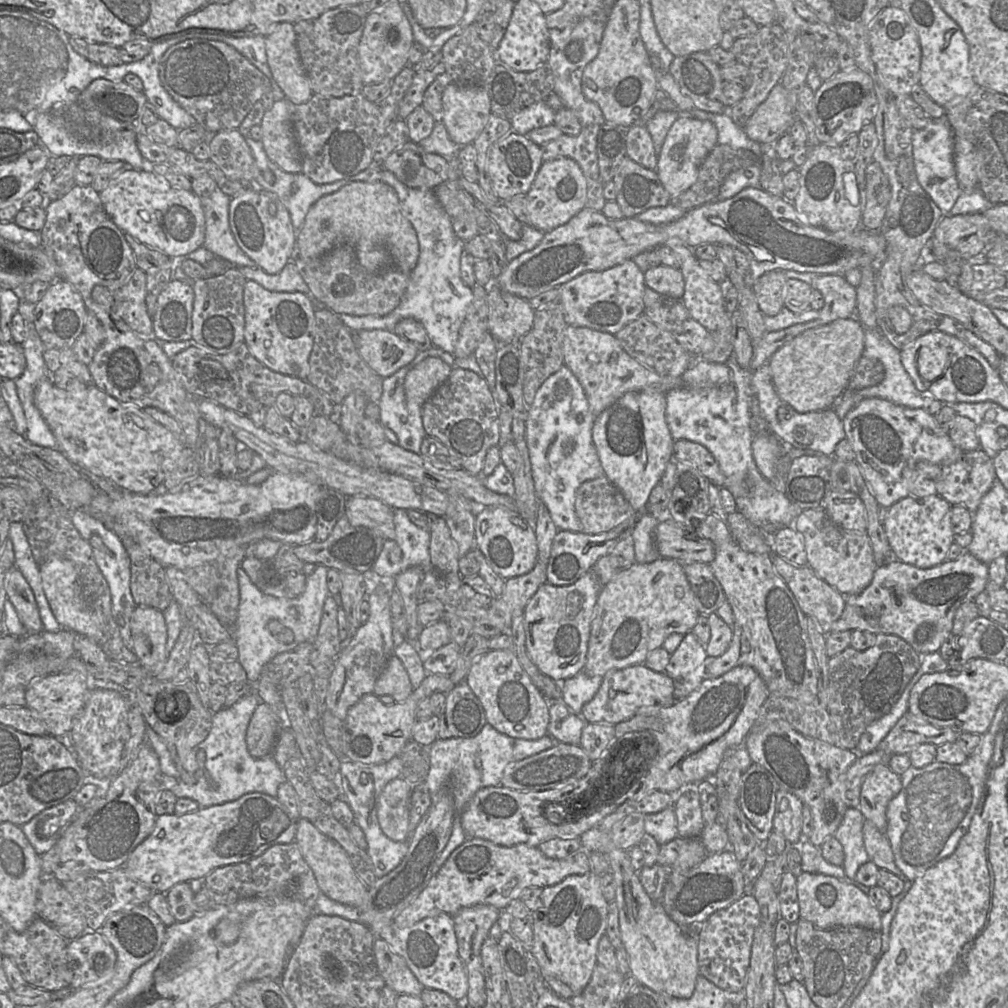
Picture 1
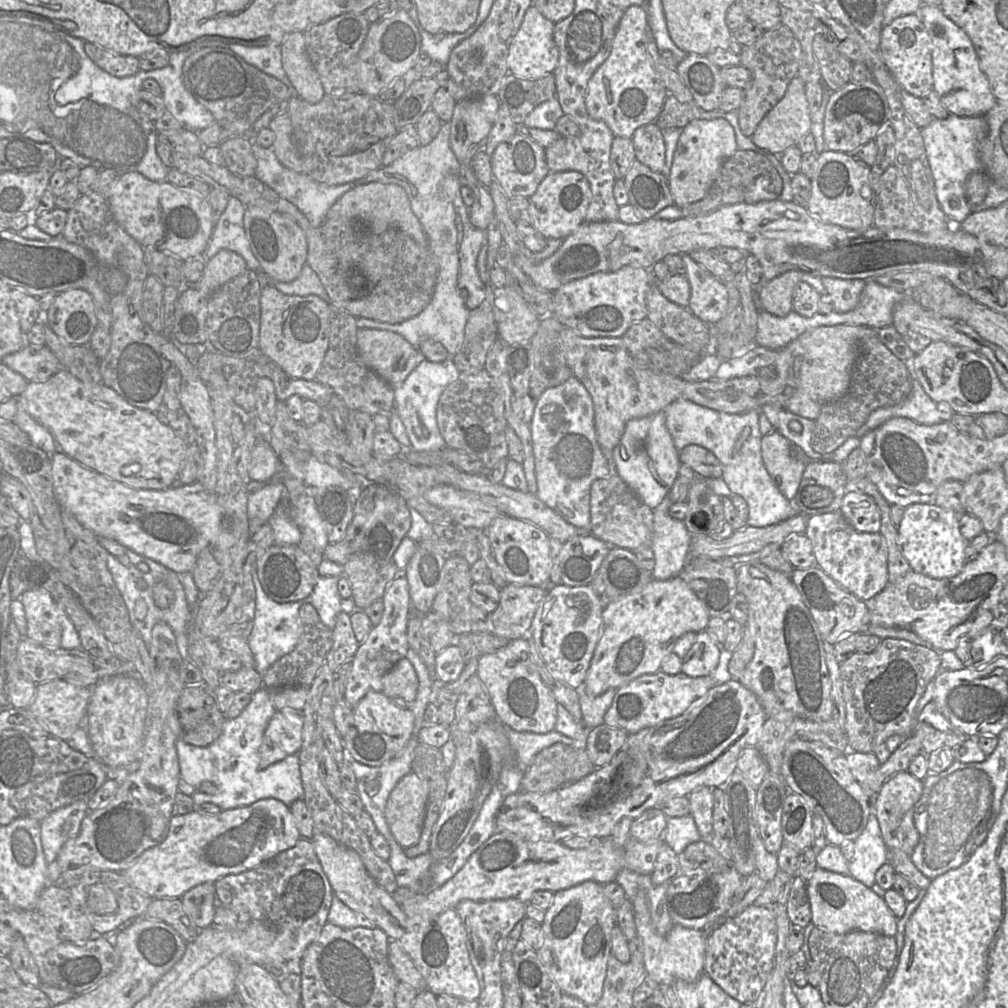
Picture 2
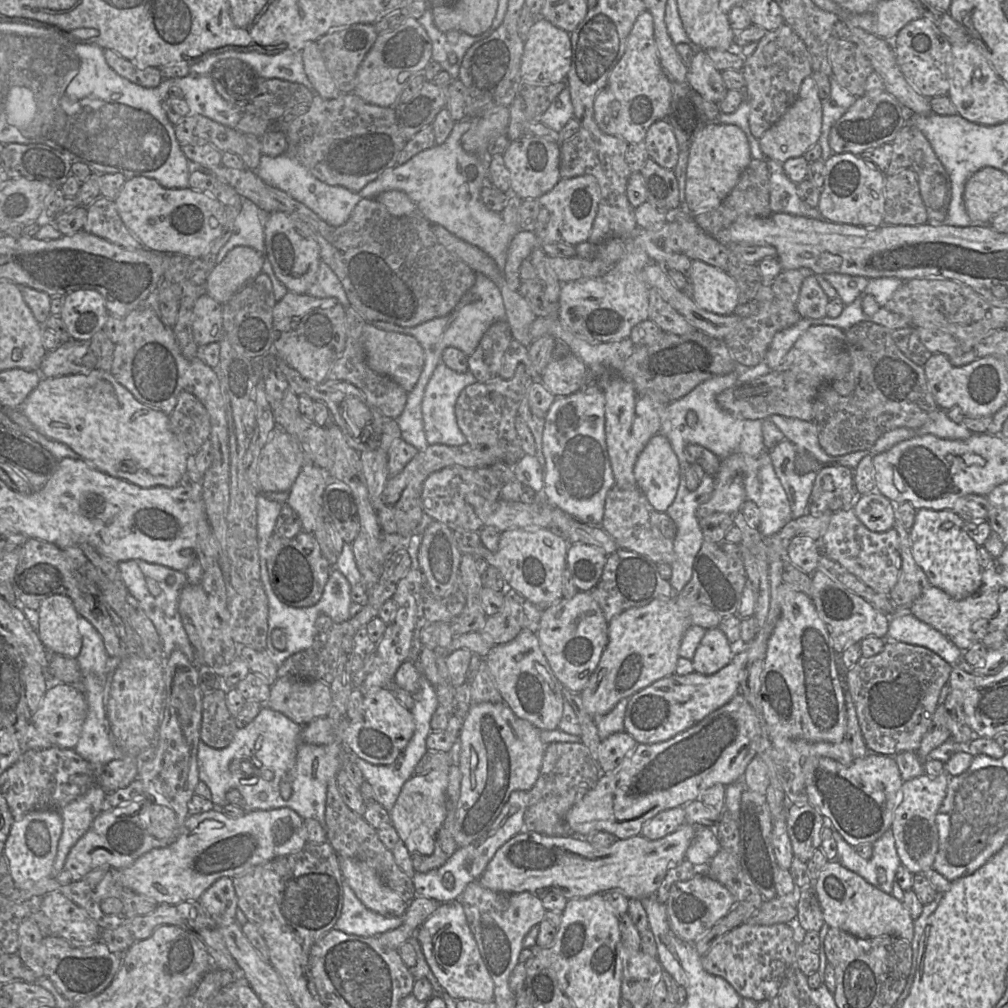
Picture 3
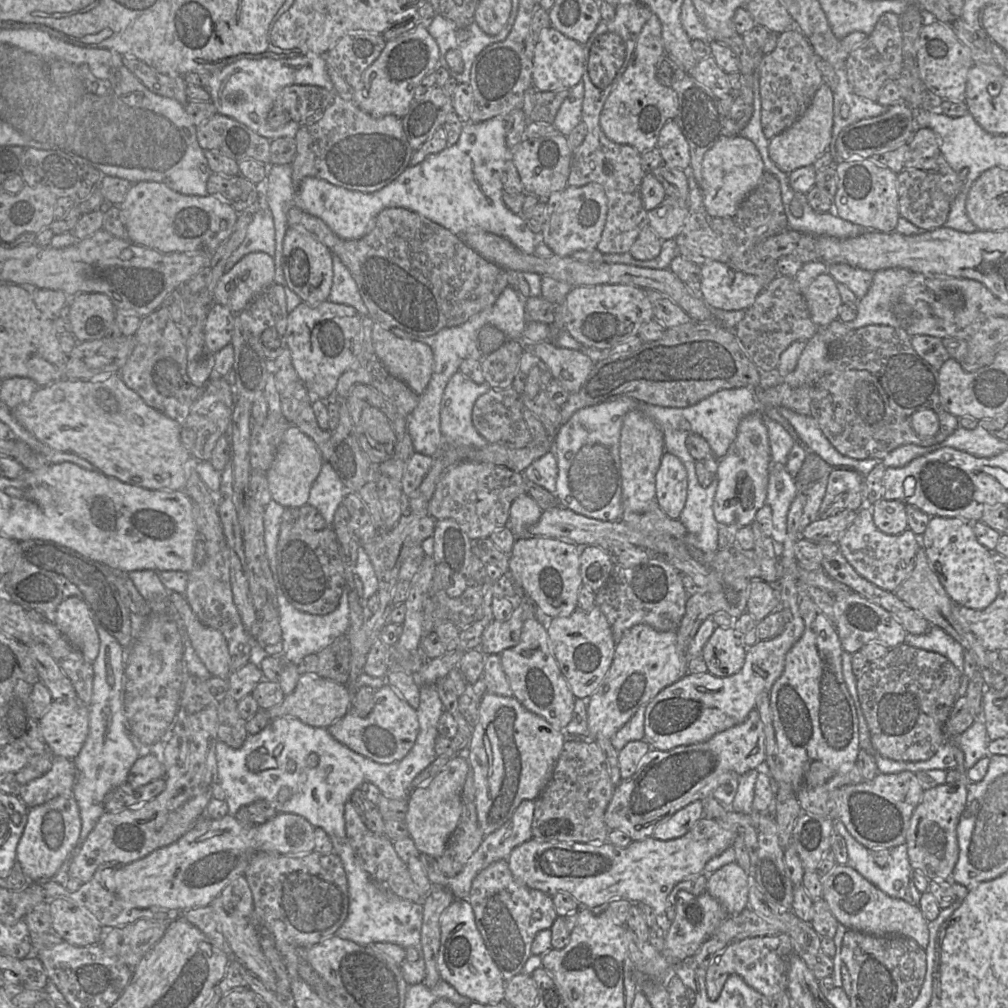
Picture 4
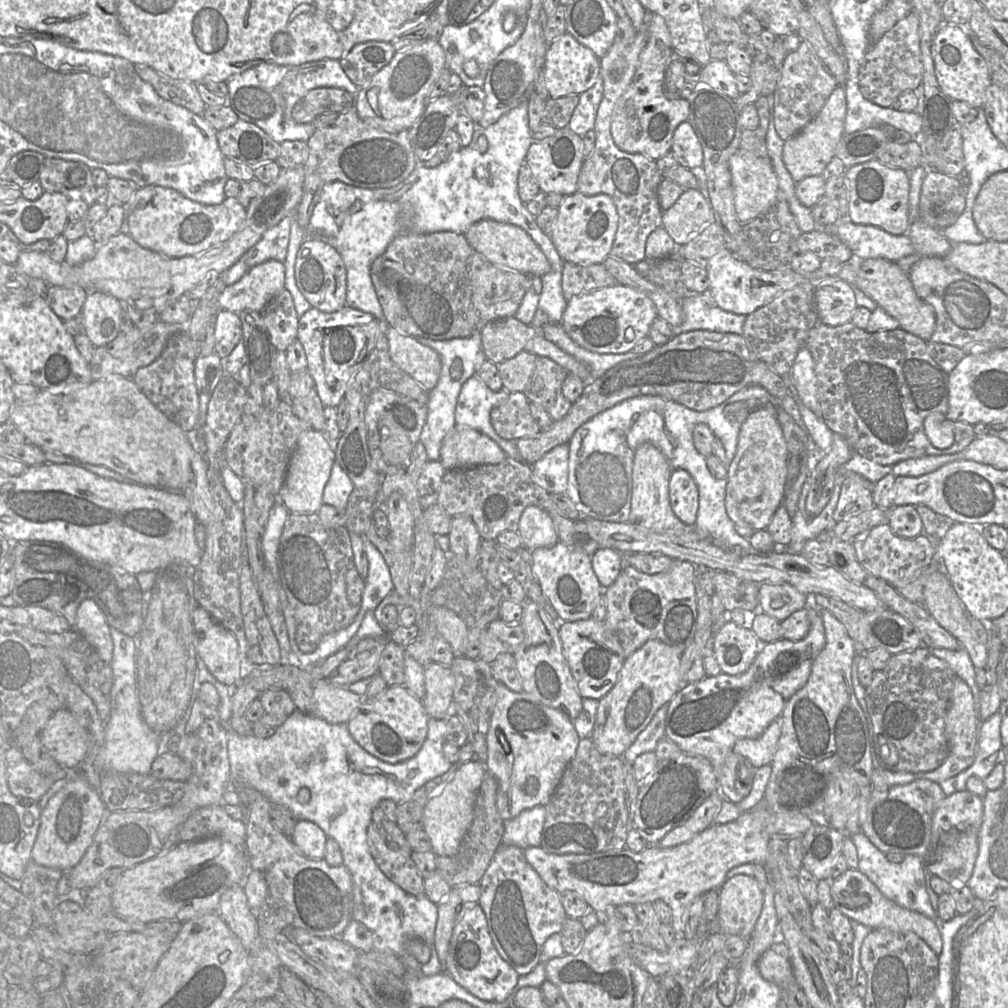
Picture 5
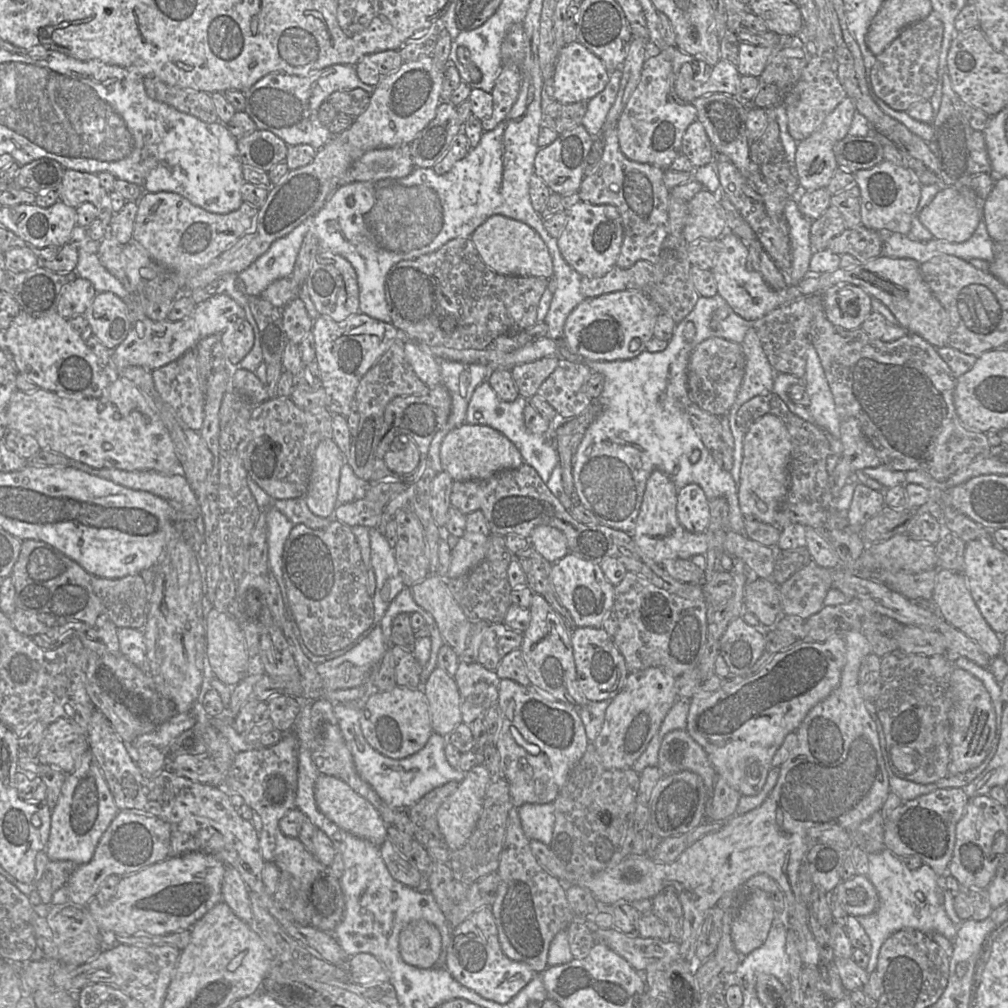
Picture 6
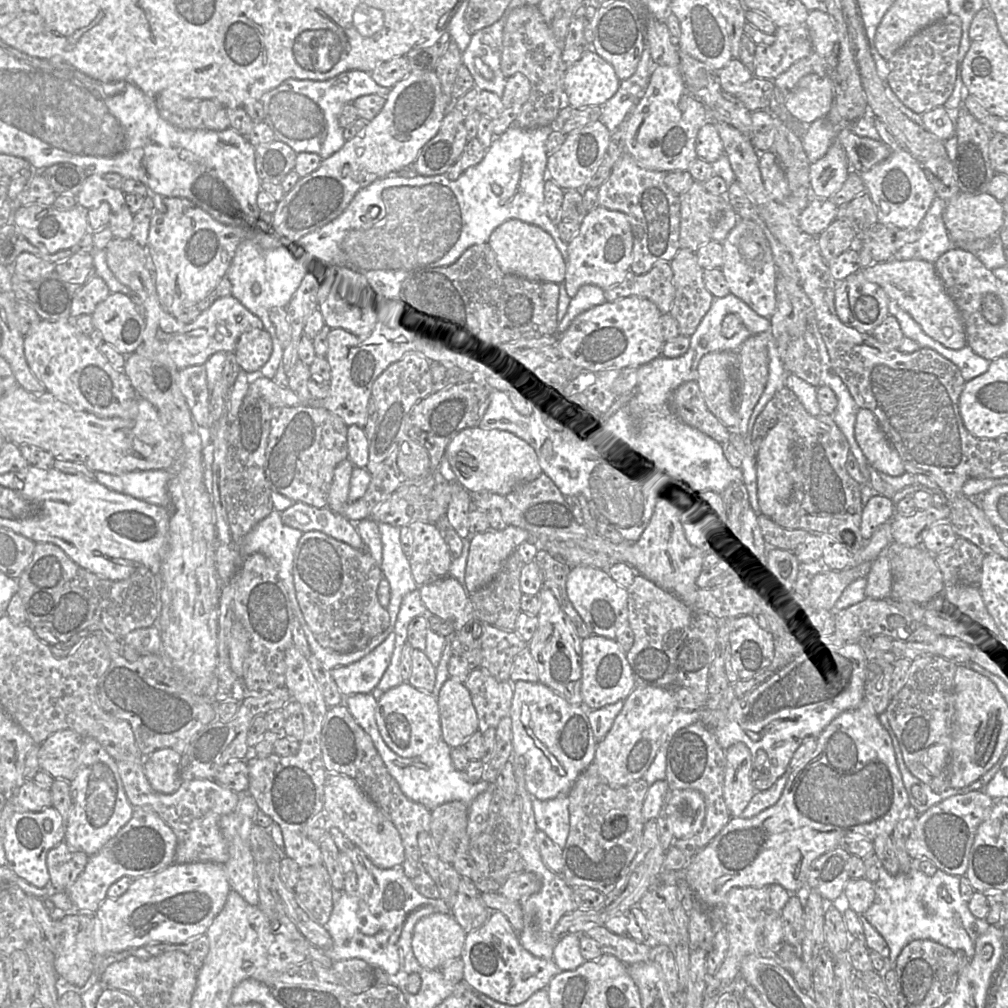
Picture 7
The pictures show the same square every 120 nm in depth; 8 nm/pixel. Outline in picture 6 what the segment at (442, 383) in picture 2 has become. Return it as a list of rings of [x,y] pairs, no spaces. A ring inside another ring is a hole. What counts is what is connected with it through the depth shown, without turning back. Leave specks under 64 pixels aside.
[[[483,382],[471,396],[465,422],[471,425],[486,425],[502,433],[520,451],[524,463],[533,467],[546,483],[553,469],[559,464],[559,455],[554,440],[543,434],[535,434],[526,427],[523,412],[527,403],[528,400],[522,396],[512,402],[503,401],[487,382]]]

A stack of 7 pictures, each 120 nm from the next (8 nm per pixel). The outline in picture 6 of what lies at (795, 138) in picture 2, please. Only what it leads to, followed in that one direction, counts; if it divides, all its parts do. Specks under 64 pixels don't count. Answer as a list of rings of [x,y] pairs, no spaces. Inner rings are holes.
[[[849,97],[844,98],[810,136],[797,143],[794,170],[802,191],[813,191],[827,187],[838,168],[834,147],[848,135],[854,113],[856,113],[856,109],[853,102]]]

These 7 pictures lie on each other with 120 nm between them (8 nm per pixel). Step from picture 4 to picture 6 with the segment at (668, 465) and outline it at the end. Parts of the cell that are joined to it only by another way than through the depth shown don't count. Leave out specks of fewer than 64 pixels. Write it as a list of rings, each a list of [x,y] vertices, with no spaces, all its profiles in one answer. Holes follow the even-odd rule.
[[[692,483],[677,491],[677,517],[689,532],[706,532],[711,521],[710,504],[700,486]]]

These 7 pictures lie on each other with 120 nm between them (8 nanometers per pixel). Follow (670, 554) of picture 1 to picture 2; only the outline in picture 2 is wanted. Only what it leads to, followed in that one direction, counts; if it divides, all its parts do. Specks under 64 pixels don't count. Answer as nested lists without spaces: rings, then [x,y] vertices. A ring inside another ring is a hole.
[[[797,513],[794,516],[766,527],[745,526],[741,530],[734,531],[726,539],[713,539],[705,535],[693,535],[690,551],[706,556],[724,565],[739,565],[743,563],[760,561],[762,558],[776,550],[781,550],[784,541],[793,534],[804,534],[807,527],[807,516]]]

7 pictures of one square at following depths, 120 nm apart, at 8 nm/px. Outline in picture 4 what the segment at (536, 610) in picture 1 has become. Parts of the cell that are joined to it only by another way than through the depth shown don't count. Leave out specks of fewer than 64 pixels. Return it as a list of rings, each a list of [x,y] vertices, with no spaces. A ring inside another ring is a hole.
[[[595,605],[590,610],[577,608],[569,616],[553,617],[547,627],[551,650],[576,698],[589,698],[599,687],[613,661],[616,643],[606,616]]]

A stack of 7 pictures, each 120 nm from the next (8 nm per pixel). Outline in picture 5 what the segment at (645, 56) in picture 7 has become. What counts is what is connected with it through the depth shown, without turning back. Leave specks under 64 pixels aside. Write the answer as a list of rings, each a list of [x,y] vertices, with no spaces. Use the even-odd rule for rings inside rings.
[[[599,79],[593,87],[579,95],[579,103],[567,128],[579,136],[594,130],[596,114],[602,97],[603,82]]]

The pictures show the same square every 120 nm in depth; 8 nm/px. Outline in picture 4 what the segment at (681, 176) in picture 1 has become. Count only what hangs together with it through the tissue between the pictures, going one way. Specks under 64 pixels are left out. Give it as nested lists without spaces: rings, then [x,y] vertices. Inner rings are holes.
[[[740,134],[721,138],[702,160],[703,182],[699,187],[706,215],[712,218],[734,216],[741,202],[756,188],[764,172],[761,155],[751,140]]]

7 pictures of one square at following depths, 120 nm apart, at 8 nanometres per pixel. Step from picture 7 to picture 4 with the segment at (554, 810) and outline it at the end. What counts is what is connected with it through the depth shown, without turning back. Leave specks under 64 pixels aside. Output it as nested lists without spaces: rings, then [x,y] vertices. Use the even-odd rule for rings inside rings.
[[[524,800],[503,826],[484,837],[482,843],[470,857],[463,870],[455,876],[446,887],[453,894],[455,899],[467,899],[472,882],[481,871],[488,868],[496,861],[507,859],[515,847],[533,838],[532,820],[534,808],[534,800]]]

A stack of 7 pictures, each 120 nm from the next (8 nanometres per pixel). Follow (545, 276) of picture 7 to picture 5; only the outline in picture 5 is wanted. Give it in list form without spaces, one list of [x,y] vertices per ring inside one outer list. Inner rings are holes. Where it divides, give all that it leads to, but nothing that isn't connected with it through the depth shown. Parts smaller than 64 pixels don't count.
[[[484,219],[474,223],[464,233],[470,246],[497,267],[506,267],[532,277],[541,277],[551,270],[551,265],[533,239],[522,228]]]

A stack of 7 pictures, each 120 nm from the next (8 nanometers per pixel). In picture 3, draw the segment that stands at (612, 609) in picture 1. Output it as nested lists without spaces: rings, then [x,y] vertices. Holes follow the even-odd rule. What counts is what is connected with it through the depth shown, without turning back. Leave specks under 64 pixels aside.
[[[677,595],[673,598],[655,599],[645,606],[631,608],[615,616],[608,623],[609,640],[599,664],[580,693],[584,706],[593,720],[595,715],[609,713],[622,699],[628,699],[653,682],[674,674],[677,661],[680,657],[679,648],[681,640],[685,631],[691,625],[710,629],[718,627],[720,621],[721,617],[707,606],[682,606],[677,601]]]

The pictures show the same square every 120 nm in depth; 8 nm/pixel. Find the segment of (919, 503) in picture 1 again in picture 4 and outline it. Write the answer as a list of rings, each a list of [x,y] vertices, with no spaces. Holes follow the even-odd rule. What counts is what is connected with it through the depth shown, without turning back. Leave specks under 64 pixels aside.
[[[932,516],[919,538],[920,547],[926,554],[930,568],[955,603],[982,610],[996,599],[1000,575],[995,569],[991,551],[977,540],[972,522],[961,518]]]

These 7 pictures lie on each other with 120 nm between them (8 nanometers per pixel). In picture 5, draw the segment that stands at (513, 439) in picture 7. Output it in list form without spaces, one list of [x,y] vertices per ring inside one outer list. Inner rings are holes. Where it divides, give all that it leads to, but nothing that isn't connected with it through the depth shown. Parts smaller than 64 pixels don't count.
[[[455,426],[442,441],[439,461],[446,470],[453,470],[498,464],[506,458],[507,455],[504,450],[485,434],[468,426]]]

